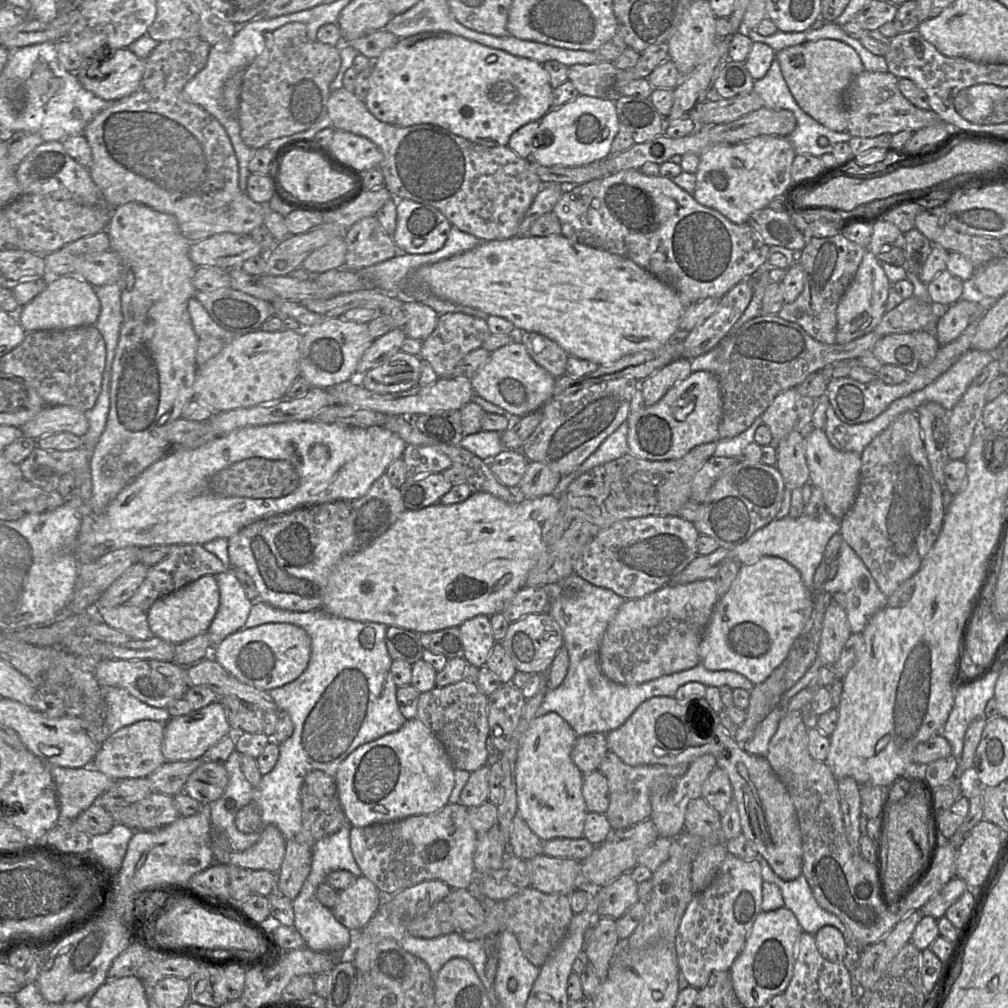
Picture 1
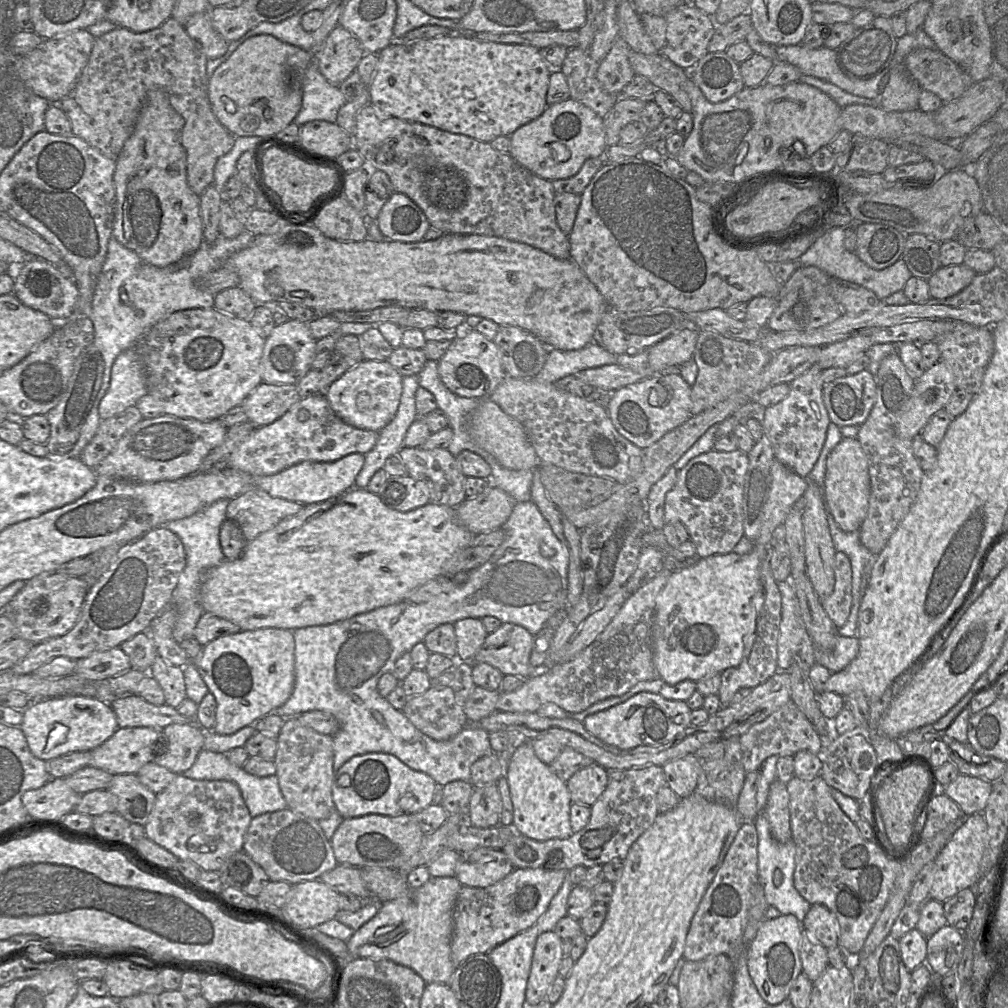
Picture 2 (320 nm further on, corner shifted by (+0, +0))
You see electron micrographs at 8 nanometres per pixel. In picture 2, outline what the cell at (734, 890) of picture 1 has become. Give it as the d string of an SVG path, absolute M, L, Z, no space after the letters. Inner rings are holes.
M742 822L691 920L683 951L684 960L695 962L720 954L736 960L745 951L747 945L743 944L743 930L750 908L752 887L760 883L757 843L754 822Z

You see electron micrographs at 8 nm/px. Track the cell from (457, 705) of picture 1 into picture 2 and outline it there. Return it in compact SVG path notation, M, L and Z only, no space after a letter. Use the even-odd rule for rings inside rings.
M431 685L424 693L409 697L402 711L417 729L437 741L453 738L469 724L450 686Z

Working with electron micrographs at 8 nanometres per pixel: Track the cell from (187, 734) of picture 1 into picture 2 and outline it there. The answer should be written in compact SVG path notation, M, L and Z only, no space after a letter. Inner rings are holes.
M118 727L110 738L91 751L90 766L111 775L136 774L161 754L161 736L162 729Z

